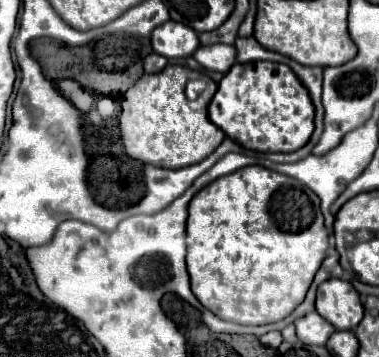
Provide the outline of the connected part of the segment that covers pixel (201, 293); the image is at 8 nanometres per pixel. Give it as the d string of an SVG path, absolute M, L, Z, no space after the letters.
M245 166L233 174L217 178L213 184L205 186L189 204L189 218L187 218L187 270L191 276L191 290L199 298L203 306L207 306L217 318L235 322L235 324L247 324L247 326L261 326L261 324L271 324L287 318L297 304L305 300L305 294L321 268L323 260L327 258L329 252L329 232L325 230L323 224L323 214L319 210L319 198L309 190L305 184L297 182L295 178L289 178L285 174L267 170L263 166Z

